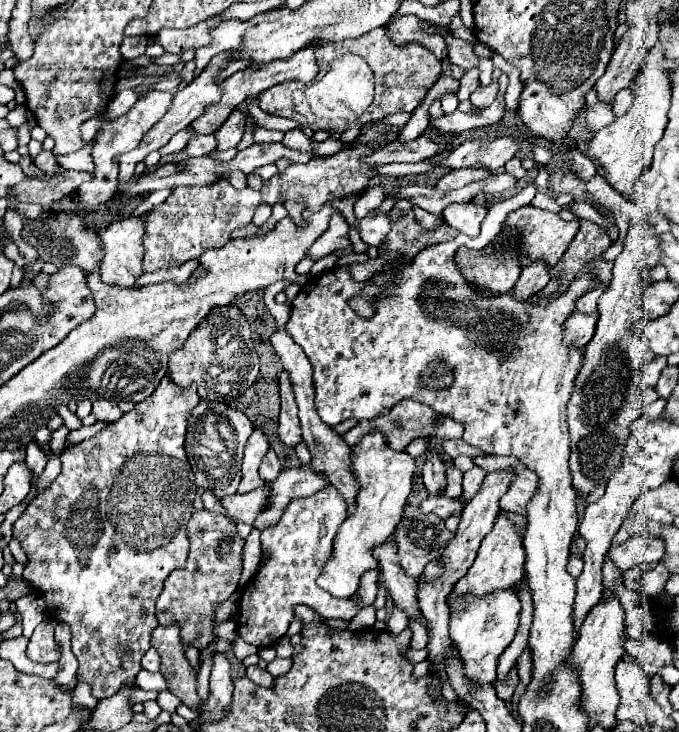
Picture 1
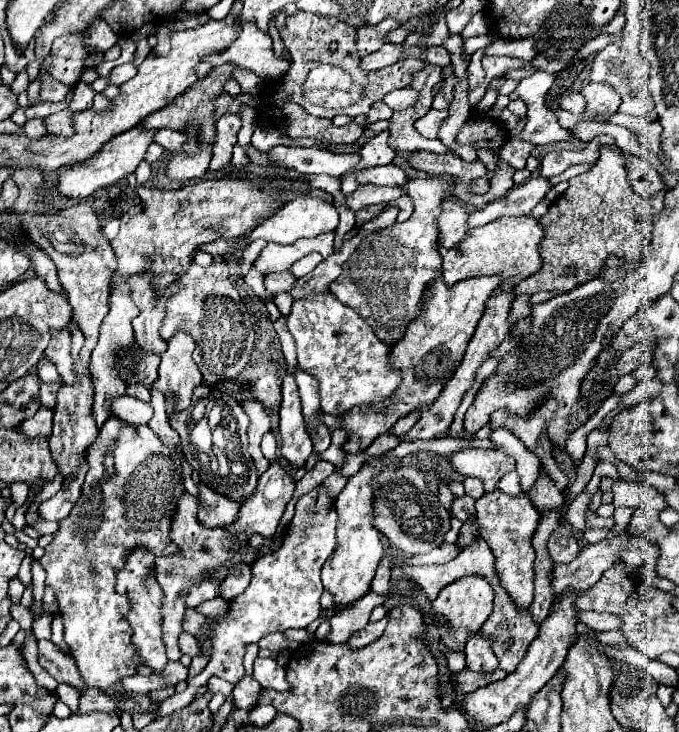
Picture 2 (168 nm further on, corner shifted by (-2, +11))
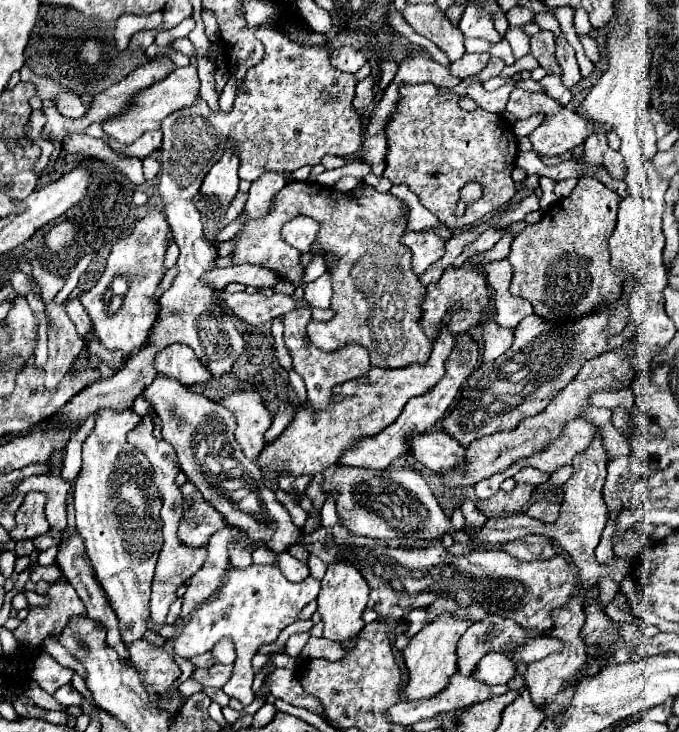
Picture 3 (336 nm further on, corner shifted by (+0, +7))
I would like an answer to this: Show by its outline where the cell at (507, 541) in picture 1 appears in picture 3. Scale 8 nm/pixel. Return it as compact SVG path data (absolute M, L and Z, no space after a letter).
M440 613L422 631L412 637L408 647L404 649L404 663L410 673L410 681L404 689L406 699L422 699L432 697L448 685L448 677L456 673L456 643L460 641L462 633L472 625L470 619L456 619L454 613Z

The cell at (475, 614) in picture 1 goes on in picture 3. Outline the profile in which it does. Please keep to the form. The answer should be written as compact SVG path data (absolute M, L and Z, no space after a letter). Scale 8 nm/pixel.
M488 653L480 659L472 677L488 685L506 685L514 677L514 665L502 653Z

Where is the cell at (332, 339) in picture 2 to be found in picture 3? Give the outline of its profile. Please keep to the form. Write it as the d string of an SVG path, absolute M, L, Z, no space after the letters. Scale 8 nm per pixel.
M298 309L298 311L290 311L284 315L284 343L290 349L290 355L294 359L294 371L304 379L306 389L308 389L308 403L314 409L328 409L328 405L332 405L334 397L334 387L342 385L348 379L358 379L368 375L370 371L370 357L368 357L368 349L364 349L362 345L356 343L348 343L342 345L340 349L332 351L332 353L324 353L322 349L316 349L316 345L312 345L306 339L306 327L311 321L311 311L308 309Z

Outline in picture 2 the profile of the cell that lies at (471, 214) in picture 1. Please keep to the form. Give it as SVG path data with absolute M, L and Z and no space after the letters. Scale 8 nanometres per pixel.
M446 199L440 207L442 207L442 213L438 217L438 241L446 249L452 249L468 233L466 231L468 211L466 211L466 205L454 199Z

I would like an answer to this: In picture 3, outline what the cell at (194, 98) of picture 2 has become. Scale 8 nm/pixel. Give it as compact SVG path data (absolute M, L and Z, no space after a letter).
M188 65L188 67L182 67L182 69L174 69L164 81L144 89L136 101L132 103L132 107L106 121L102 127L104 127L104 133L108 133L110 137L114 137L116 141L120 143L134 143L140 135L144 135L146 131L150 129L160 129L160 123L174 111L180 111L180 109L186 109L186 107L192 107L196 103L196 99L200 99L200 79L196 75L196 67L194 65Z

